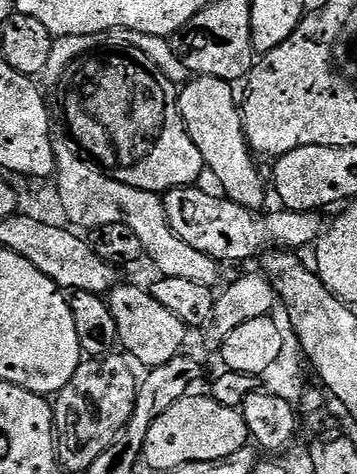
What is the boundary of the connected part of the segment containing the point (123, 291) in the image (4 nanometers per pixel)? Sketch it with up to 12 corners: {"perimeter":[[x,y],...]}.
{"perimeter":[[145,288],[108,294],[121,348],[147,370],[183,352],[188,327]]}

